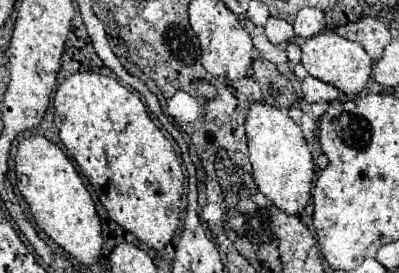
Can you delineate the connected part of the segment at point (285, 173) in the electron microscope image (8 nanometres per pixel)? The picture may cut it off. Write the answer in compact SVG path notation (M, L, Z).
M256 102L246 114L246 136L248 152L254 168L258 190L288 214L298 214L310 200L310 188L317 172L309 145L306 144L298 124L282 110Z

